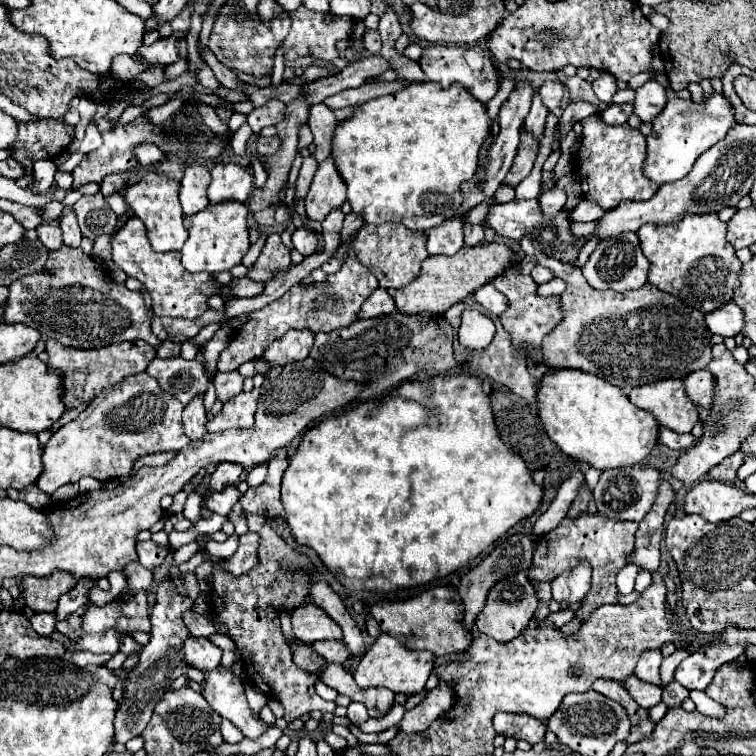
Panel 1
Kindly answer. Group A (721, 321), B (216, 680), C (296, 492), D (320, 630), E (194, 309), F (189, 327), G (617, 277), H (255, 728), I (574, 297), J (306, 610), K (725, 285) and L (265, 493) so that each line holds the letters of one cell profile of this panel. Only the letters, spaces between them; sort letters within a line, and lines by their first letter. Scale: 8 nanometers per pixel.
A
B H
C
D J
E
F
G
I
K
L

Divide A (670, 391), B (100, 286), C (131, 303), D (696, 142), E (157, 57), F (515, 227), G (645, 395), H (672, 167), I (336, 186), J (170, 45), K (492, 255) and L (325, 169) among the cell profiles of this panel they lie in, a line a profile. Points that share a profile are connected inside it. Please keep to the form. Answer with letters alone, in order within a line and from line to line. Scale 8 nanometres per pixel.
A G
B C
D H
E J
F
I L
K

